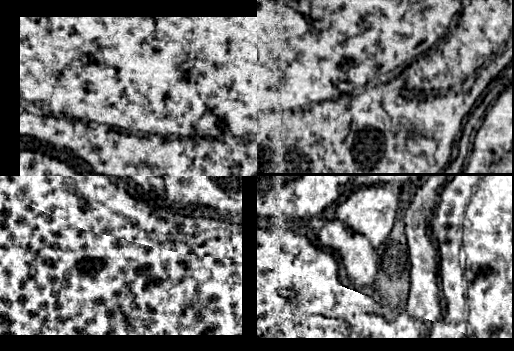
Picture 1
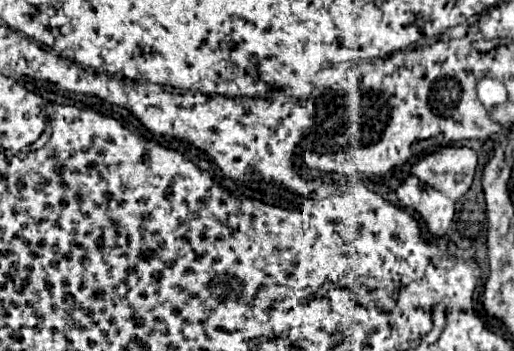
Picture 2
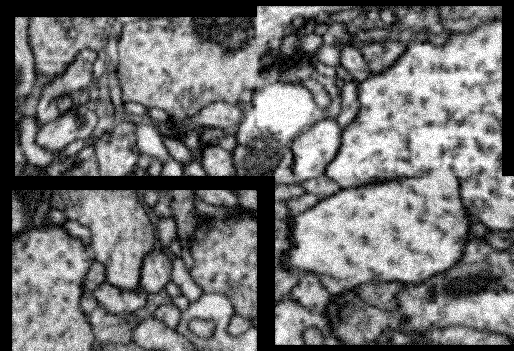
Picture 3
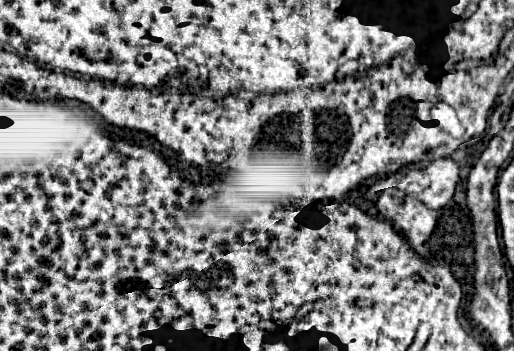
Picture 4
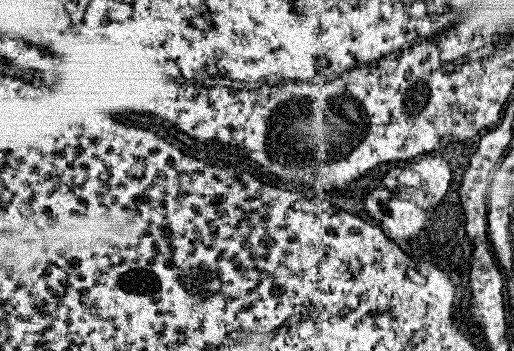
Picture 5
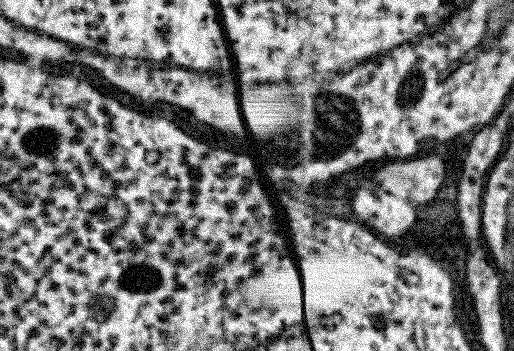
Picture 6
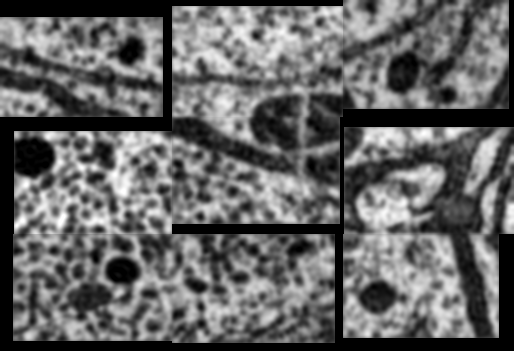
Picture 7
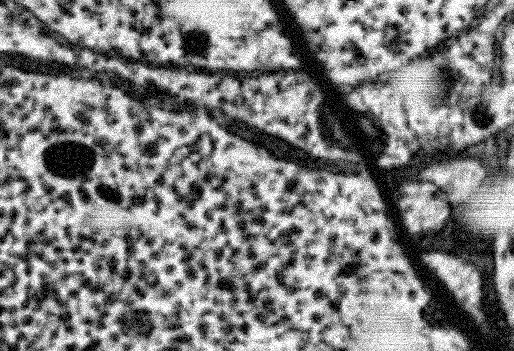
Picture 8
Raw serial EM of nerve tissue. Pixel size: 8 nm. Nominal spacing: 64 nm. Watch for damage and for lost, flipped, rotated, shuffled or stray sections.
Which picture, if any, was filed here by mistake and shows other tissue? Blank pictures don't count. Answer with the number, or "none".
3

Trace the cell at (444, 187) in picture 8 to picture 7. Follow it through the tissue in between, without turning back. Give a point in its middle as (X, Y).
(424, 183)

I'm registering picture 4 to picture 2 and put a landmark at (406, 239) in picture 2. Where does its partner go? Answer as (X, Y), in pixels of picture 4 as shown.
(385, 256)

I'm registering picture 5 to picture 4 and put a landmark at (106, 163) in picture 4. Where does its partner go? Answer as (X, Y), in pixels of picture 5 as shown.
(118, 157)

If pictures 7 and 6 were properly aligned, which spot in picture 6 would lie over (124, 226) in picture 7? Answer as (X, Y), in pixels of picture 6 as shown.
(141, 206)

